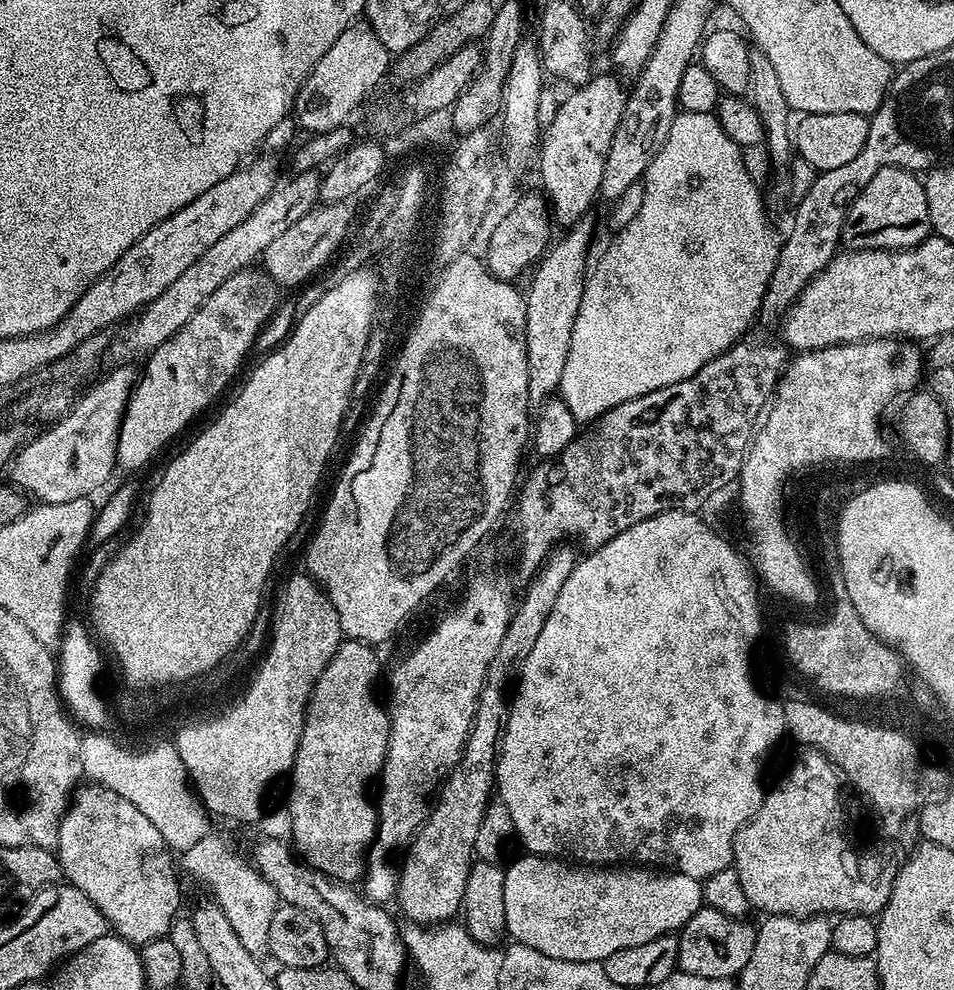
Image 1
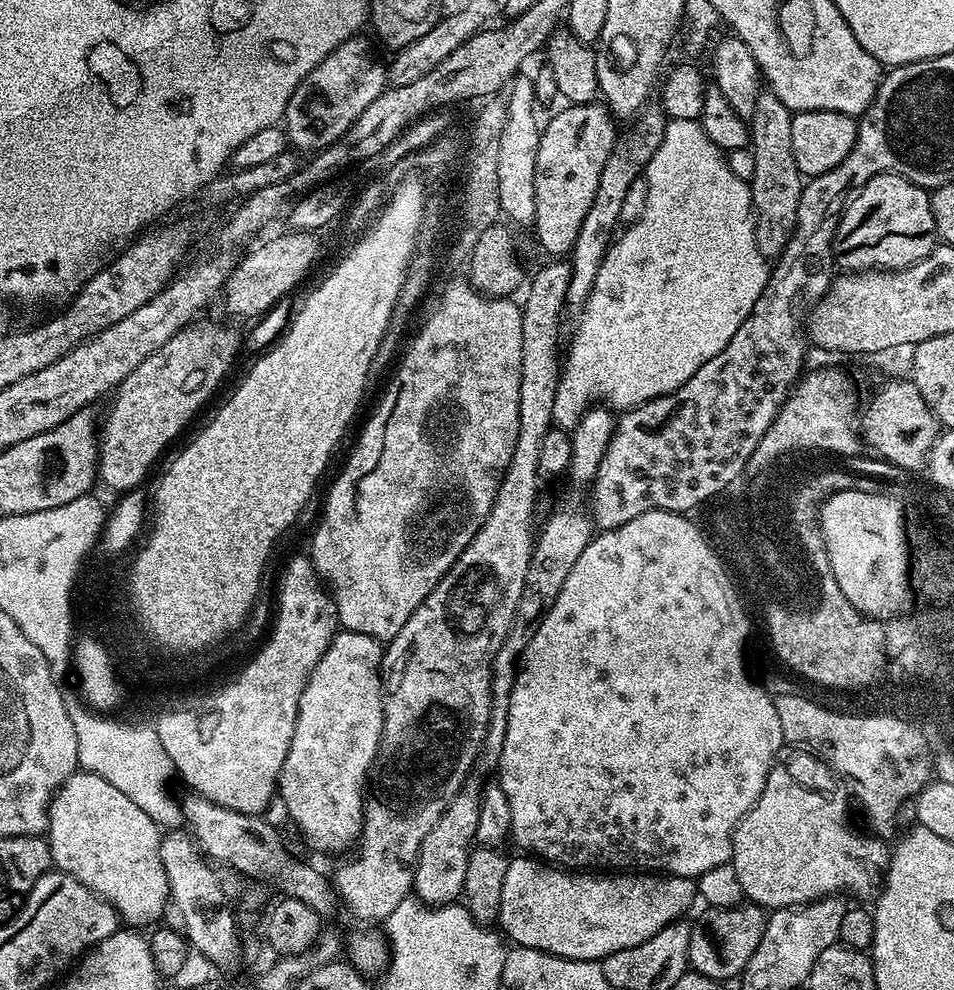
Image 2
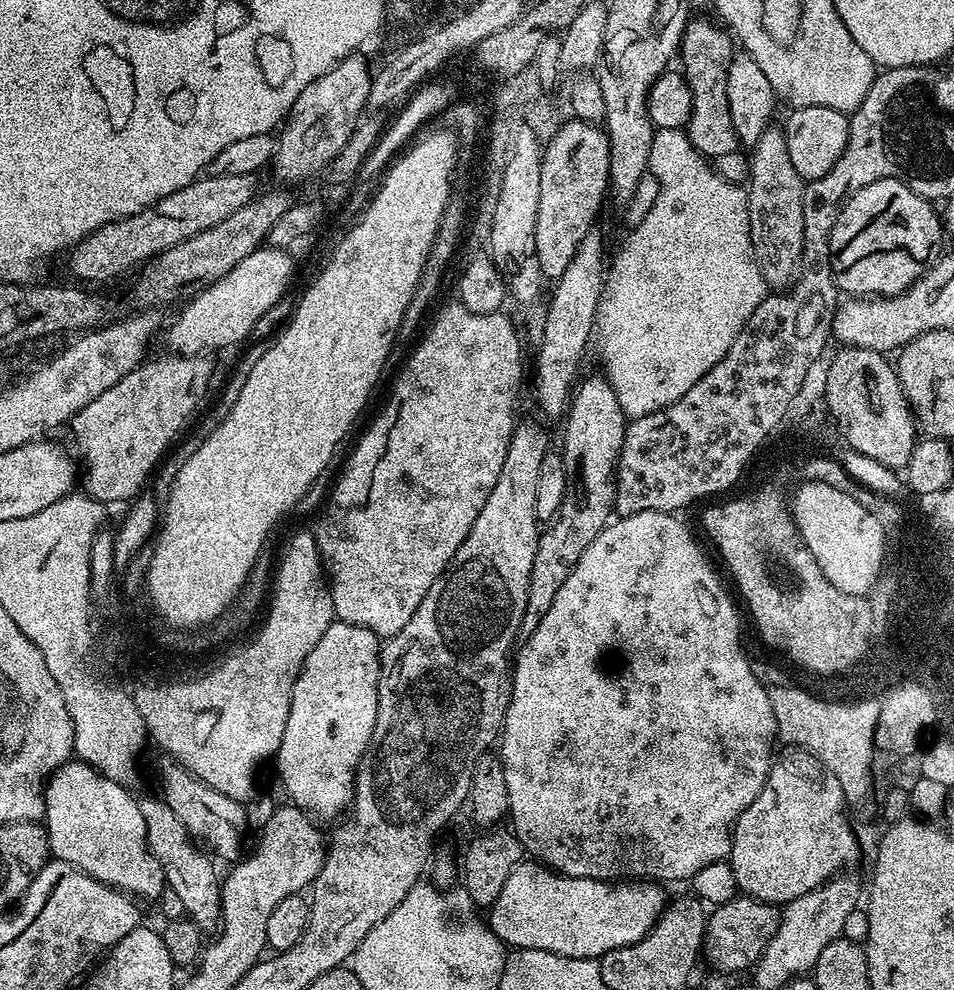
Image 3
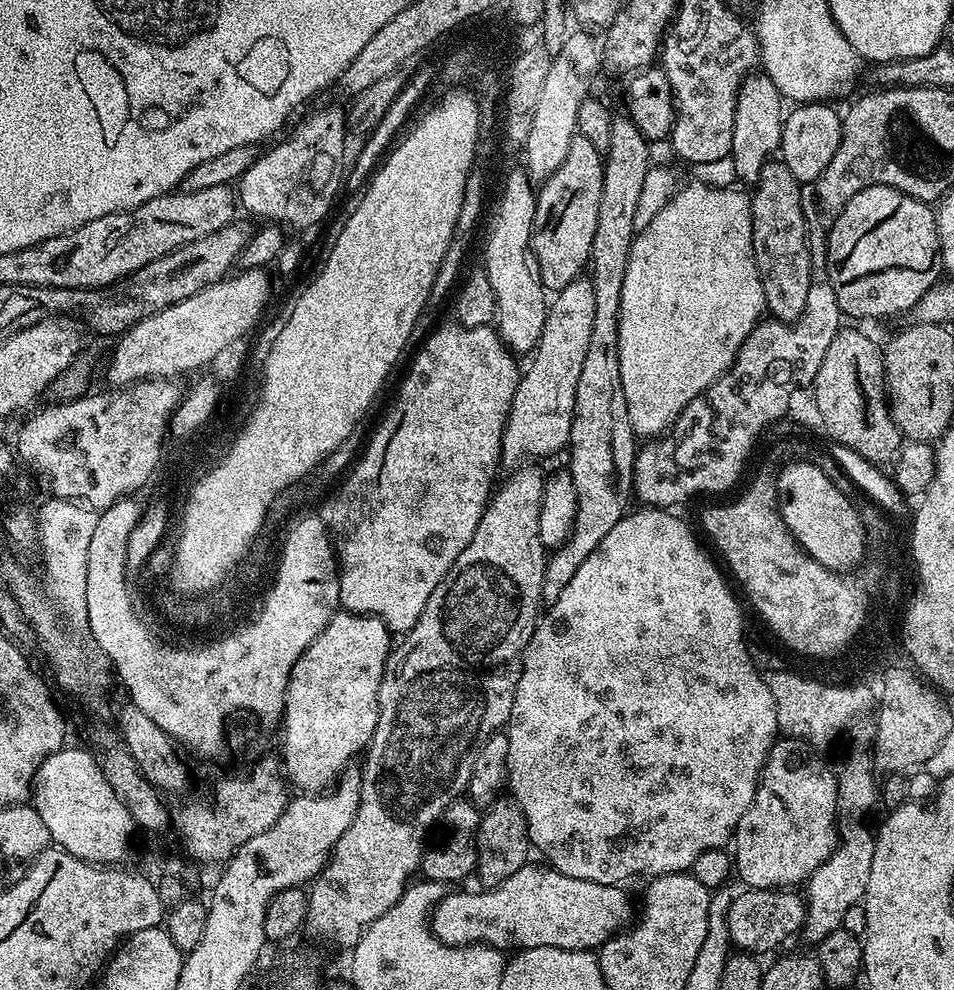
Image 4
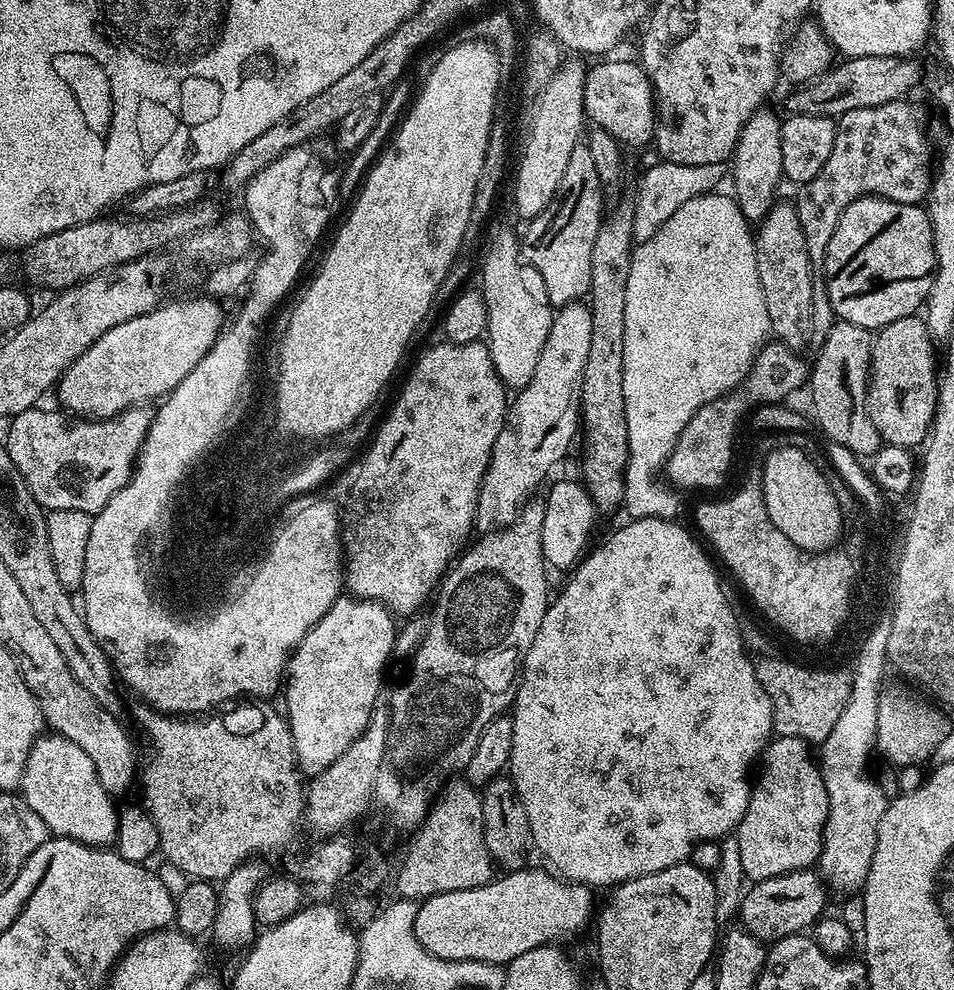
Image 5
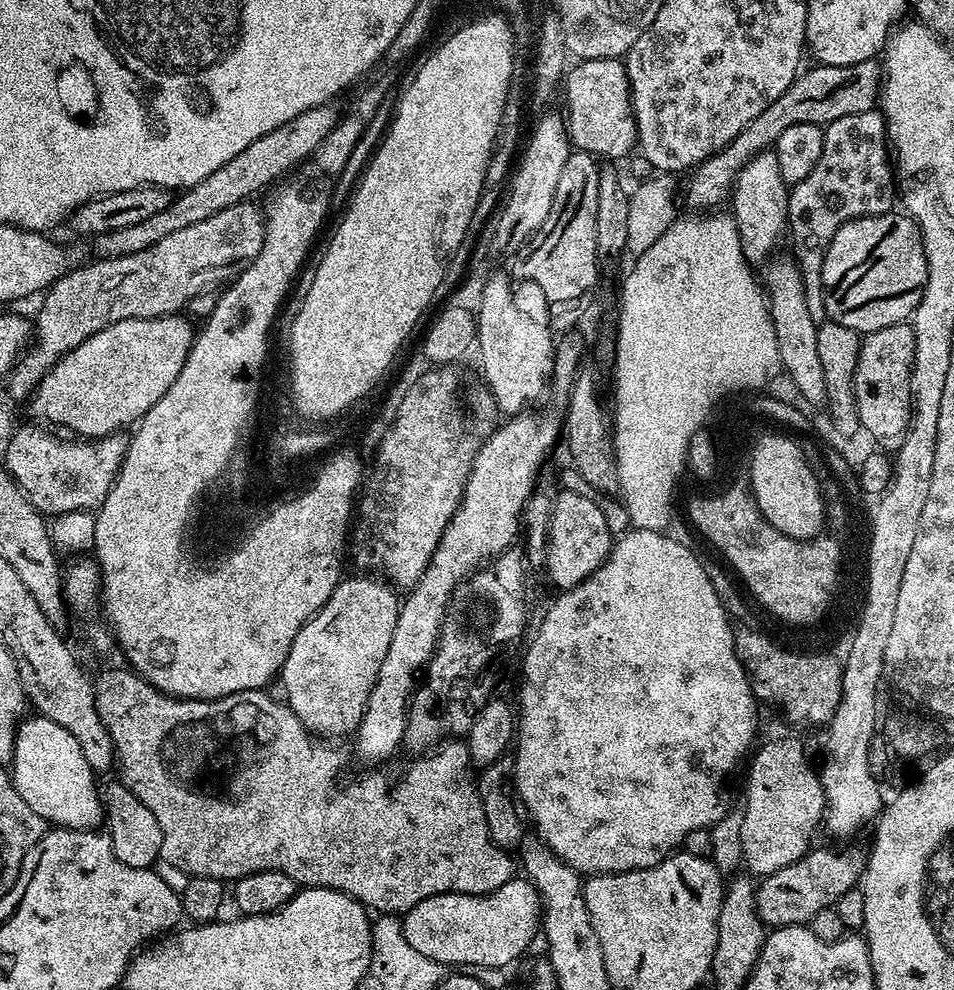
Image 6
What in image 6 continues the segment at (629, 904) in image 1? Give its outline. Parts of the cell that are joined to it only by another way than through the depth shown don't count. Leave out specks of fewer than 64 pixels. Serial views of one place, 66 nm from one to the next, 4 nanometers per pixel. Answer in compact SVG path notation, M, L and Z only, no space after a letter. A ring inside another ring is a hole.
M513 878L510 882L506 882L498 890L489 892L487 896L471 896L470 894L462 894L461 892L447 892L446 894L438 894L426 898L422 902L418 902L418 906L414 906L410 911L403 913L402 923L404 925L404 933L410 942L410 946L414 946L414 950L418 950L422 954L426 954L426 958L430 958L434 962L445 966L457 964L460 970L475 970L477 968L499 968L507 969L507 964L512 964L528 947L532 944L532 939L538 936L542 928L542 905L540 903L540 895L536 887L532 885L531 880L527 878Z

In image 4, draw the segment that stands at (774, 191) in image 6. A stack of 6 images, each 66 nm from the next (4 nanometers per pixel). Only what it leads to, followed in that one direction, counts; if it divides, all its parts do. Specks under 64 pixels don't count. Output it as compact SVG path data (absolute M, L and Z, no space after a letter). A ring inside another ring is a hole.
M757 74L757 76L746 77L741 84L739 81L734 92L730 153L737 181L745 180L748 186L755 185L759 175L762 174L764 164L779 153L785 115L786 101L770 77Z

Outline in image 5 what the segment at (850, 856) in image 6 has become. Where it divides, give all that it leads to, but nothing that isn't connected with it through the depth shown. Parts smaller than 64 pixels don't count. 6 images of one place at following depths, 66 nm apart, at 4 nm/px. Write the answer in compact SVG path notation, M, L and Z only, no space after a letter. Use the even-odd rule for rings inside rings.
M803 868L797 872L787 872L774 878L755 881L745 891L740 911L739 923L754 938L765 942L775 942L787 936L807 933L817 920L825 915L824 903L830 897L819 871Z

